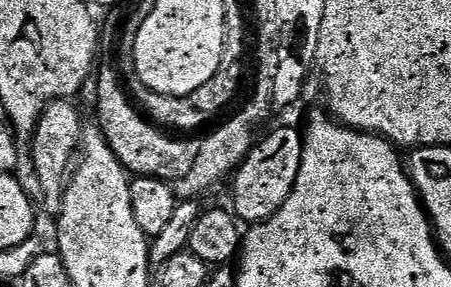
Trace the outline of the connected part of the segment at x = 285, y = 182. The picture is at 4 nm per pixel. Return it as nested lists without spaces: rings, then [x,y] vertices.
[[[274,129],[266,138],[259,140],[246,154],[242,164],[233,174],[234,205],[232,212],[239,222],[261,223],[267,221],[292,195],[296,175],[302,162],[302,133],[294,129]]]

